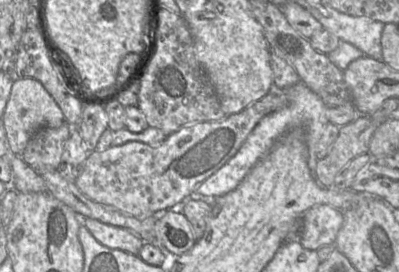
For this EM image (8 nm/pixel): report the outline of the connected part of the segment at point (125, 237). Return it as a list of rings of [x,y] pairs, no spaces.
[[[80,218],[92,236],[102,245],[111,249],[120,249],[138,254],[144,241],[125,228],[102,223],[92,218]]]

